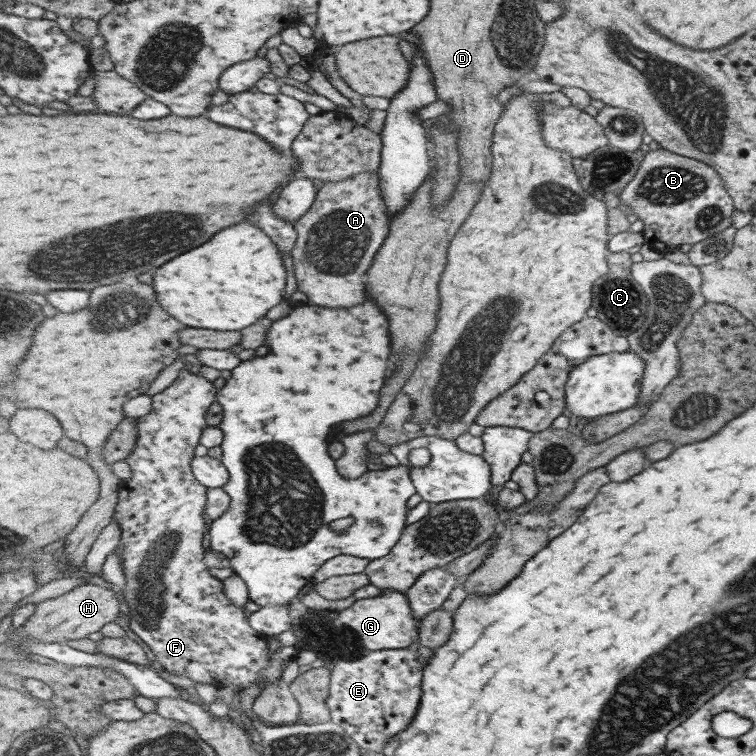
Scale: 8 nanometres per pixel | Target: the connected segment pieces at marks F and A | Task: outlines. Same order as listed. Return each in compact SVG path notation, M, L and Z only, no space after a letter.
M181 369L175 381L167 387L165 390L153 395L153 410L143 416L143 418L137 419L139 423L139 440L137 440L137 446L135 446L135 452L127 458L126 463L131 468L131 477L124 480L123 490L120 491L119 504L115 510L114 522L117 522L121 527L121 539L117 544L113 552L119 552L119 558L121 558L121 566L123 566L123 572L125 573L125 588L122 590L123 599L126 600L127 606L129 606L129 628L145 642L153 654L155 655L155 662L163 666L166 670L172 672L172 674L181 674L191 678L195 684L214 684L215 686L237 686L237 692L250 686L253 682L259 681L261 688L269 687L271 683L279 681L281 674L283 674L283 667L287 665L289 660L293 657L297 657L299 654L298 649L295 646L289 646L275 650L275 652L269 652L268 639L261 632L256 631L249 623L249 618L245 614L243 608L235 606L233 600L229 600L229 596L225 592L224 581L215 578L211 572L209 572L209 566L203 562L205 560L205 548L203 548L203 540L205 540L205 534L207 534L207 520L203 518L203 512L207 506L207 486L197 480L196 475L192 471L192 462L195 459L195 452L197 452L197 446L199 446L204 431L207 426L207 410L211 408L211 404L217 400L217 387L213 382L203 378L199 373L193 374L189 370Z
M380 172L355 174L340 182L329 182L319 190L318 198L309 212L296 223L297 244L291 252L292 264L298 290L303 290L310 303L325 308L351 308L365 302L365 282L363 274L373 265L373 261L390 234L390 213L382 193Z

